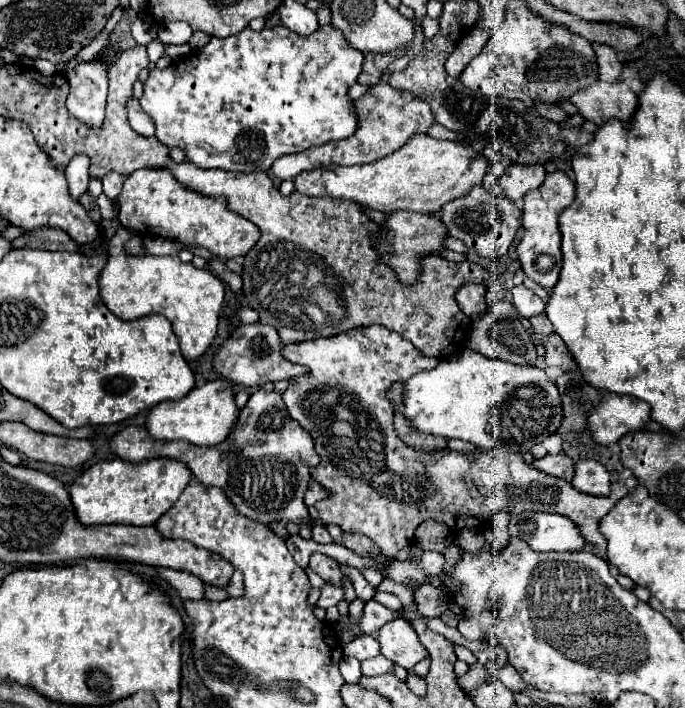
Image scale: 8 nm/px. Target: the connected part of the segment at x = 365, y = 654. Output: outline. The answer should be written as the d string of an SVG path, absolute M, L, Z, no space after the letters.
M364 634L364 636L360 636L360 638L356 638L356 640L352 640L352 642L348 642L346 646L344 646L344 656L352 656L352 658L356 658L356 660L368 660L368 658L374 658L374 656L378 656L380 654L380 646L378 646L378 642L372 638L372 636L368 636L368 634Z

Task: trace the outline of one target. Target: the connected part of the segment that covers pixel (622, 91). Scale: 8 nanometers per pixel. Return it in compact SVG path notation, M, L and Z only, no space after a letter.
M596 82L576 92L570 102L578 106L580 114L586 120L598 126L606 124L612 118L618 118L624 128L630 128L630 120L638 106L638 94L632 92L624 82Z

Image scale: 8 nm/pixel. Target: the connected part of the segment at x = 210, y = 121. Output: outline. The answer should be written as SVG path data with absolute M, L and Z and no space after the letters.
M276 26L276 28L264 28L262 32L254 32L250 28L244 28L240 34L228 36L228 38L212 38L204 48L194 50L188 58L174 62L172 66L158 70L154 68L150 72L148 82L144 84L144 96L140 98L140 104L148 116L152 116L156 124L156 138L162 140L162 144L170 148L182 148L186 152L186 158L200 168L220 168L220 170L236 170L236 172L256 172L256 170L270 170L272 162L284 154L294 154L294 152L304 152L312 146L326 144L330 140L340 140L350 134L354 134L356 128L356 118L354 110L350 104L350 98L346 96L348 88L356 84L358 74L362 72L362 62L364 56L360 50L350 48L346 44L346 38L342 32L338 32L332 26L322 26L314 36L298 36L296 32L290 32L286 26Z

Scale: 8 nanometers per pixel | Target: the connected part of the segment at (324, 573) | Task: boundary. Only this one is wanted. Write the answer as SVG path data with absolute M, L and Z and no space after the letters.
M312 554L310 556L310 568L330 586L342 586L344 584L344 576L340 572L340 566L334 558L324 556L324 554Z

